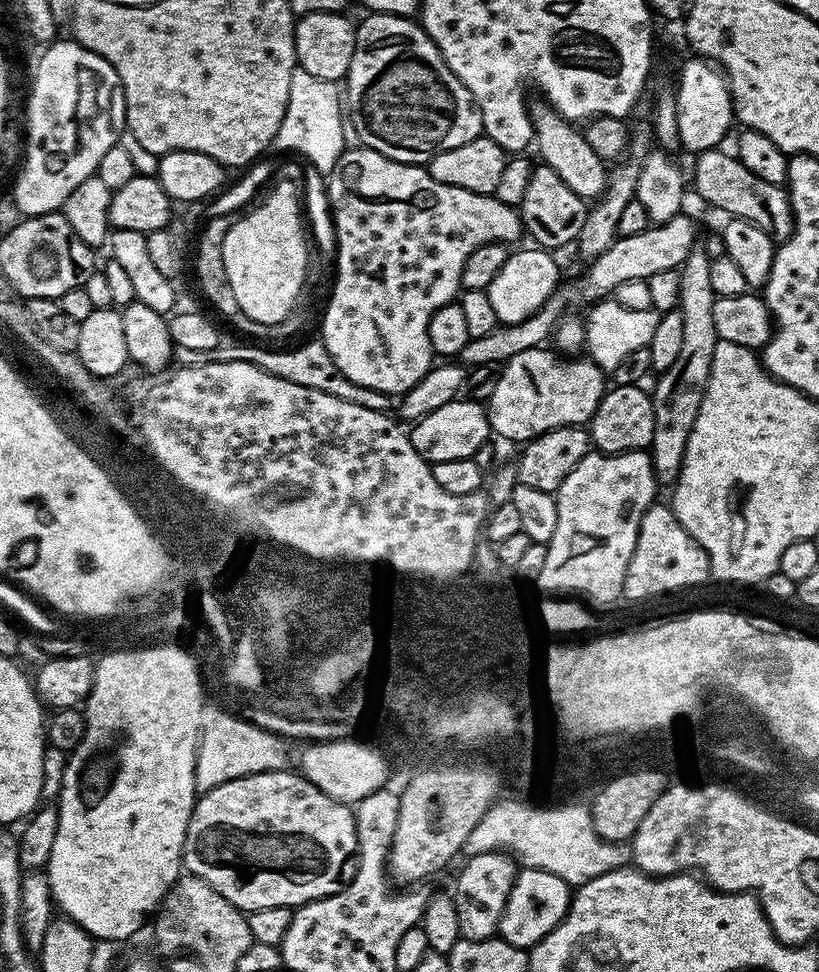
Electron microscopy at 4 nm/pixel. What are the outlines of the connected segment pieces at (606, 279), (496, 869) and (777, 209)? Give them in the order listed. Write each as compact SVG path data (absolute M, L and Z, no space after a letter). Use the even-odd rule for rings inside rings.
M681 214L670 218L670 222L650 226L638 234L620 236L596 260L587 265L581 280L573 284L561 283L541 308L530 318L526 318L517 324L500 324L490 334L482 334L482 338L471 338L458 357L459 363L464 366L493 366L506 362L514 354L522 354L522 350L539 348L545 343L544 339L553 335L554 329L560 323L562 317L575 304L591 306L597 300L611 297L622 282L634 282L635 280L647 280L658 270L679 269L686 262L690 250L697 247L696 224L687 214ZM500 360L500 361L499 361ZM470 364L470 365L468 365Z
M507 851L478 854L463 861L464 869L456 880L456 913L461 937L465 940L487 940L497 935L502 910L510 898L510 890L516 881L518 864Z
M724 150L699 153L695 160L696 192L706 203L729 212L729 217L749 220L772 237L773 241L783 242L792 237L792 203L788 201L788 193L781 185L762 182L758 174L750 174L739 158L732 154L727 156Z

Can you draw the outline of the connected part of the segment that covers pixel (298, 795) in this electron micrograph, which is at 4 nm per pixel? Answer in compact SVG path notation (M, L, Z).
M296 770L255 772L212 788L197 799L184 839L182 864L222 898L245 913L266 906L295 909L340 891L340 875L357 855L356 814L345 801L335 800Z

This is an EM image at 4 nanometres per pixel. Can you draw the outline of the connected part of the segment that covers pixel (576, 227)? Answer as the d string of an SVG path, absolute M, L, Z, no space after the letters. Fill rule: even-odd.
M543 162L537 163L530 174L530 182L526 182L526 194L518 205L520 223L523 231L533 236L537 245L548 250L557 250L563 244L571 245L582 230L582 222L586 222L589 205L550 166Z

